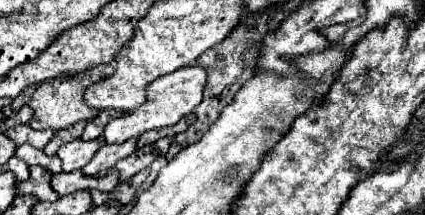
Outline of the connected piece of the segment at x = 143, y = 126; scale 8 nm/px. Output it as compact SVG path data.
M200 65L184 67L184 69L178 69L170 75L166 75L166 77L160 77L158 81L154 81L148 87L148 99L144 105L140 105L136 111L130 111L128 115L118 117L106 125L106 129L104 129L106 143L124 143L130 137L140 137L144 131L160 129L160 127L168 127L168 125L178 123L184 115L188 115L194 107L200 105L206 77L208 77L208 73Z

